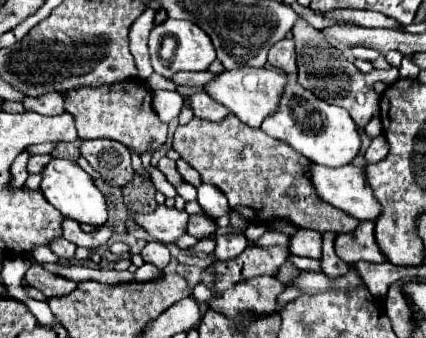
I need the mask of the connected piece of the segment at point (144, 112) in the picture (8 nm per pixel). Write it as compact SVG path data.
M140 77L114 85L72 89L64 93L64 109L74 117L80 139L114 139L139 156L146 151L158 151L166 141L168 125L152 109L152 91Z

